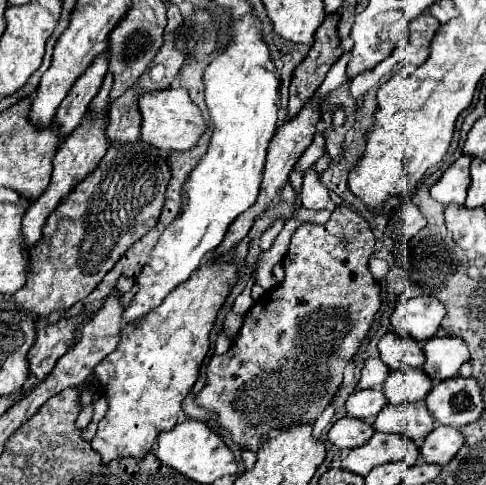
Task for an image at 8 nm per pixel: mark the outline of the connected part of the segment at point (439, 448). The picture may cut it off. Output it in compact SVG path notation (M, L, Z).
M438 426L421 442L419 452L424 462L444 466L456 456L462 444L464 444L464 436L460 434L460 430Z

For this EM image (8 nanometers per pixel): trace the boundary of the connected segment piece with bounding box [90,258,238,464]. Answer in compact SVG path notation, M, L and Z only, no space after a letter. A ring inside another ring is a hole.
M208 258L208 262L194 270L188 282L176 286L160 306L142 316L138 322L128 324L120 334L118 348L94 368L94 384L102 386L102 394L108 400L108 412L100 420L98 432L90 444L102 456L104 464L118 458L144 458L154 448L158 434L168 432L172 430L172 426L176 426L178 414L182 412L182 400L198 380L202 360L208 354L208 334L216 320L216 312L224 304L230 286L236 282L236 278L238 270L232 262L212 262L212 258Z

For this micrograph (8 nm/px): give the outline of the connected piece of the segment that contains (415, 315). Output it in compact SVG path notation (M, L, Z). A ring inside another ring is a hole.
M428 296L406 300L402 310L404 310L402 316L396 316L396 310L394 310L394 314L390 316L390 324L400 336L414 338L416 342L430 340L436 334L446 314L444 304Z

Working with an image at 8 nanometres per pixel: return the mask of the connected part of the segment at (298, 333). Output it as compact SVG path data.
M340 204L336 206L336 210L332 212L330 220L326 224L302 224L294 234L292 234L292 240L290 240L290 248L282 260L282 268L284 268L284 282L270 288L268 292L264 292L264 296L254 302L254 306L246 312L246 318L244 318L244 326L240 330L240 334L234 338L230 350L224 354L224 356L212 356L210 362L208 362L208 368L206 368L206 386L196 394L196 404L204 410L208 410L210 414L214 414L214 424L220 428L220 430L226 430L228 432L228 438L240 446L242 450L250 450L250 452L258 452L262 442L266 438L272 438L274 432L278 430L286 430L290 426L298 426L298 424L312 424L320 418L320 414L326 410L326 406L332 402L336 390L340 388L342 384L342 372L348 364L348 360L358 352L362 340L368 336L368 330L372 326L372 320L380 308L380 284L374 280L374 276L370 274L368 270L368 258L370 254L374 252L374 244L376 244L376 238L372 234L372 228L368 224L366 218L362 218L360 214L352 212L348 206Z

